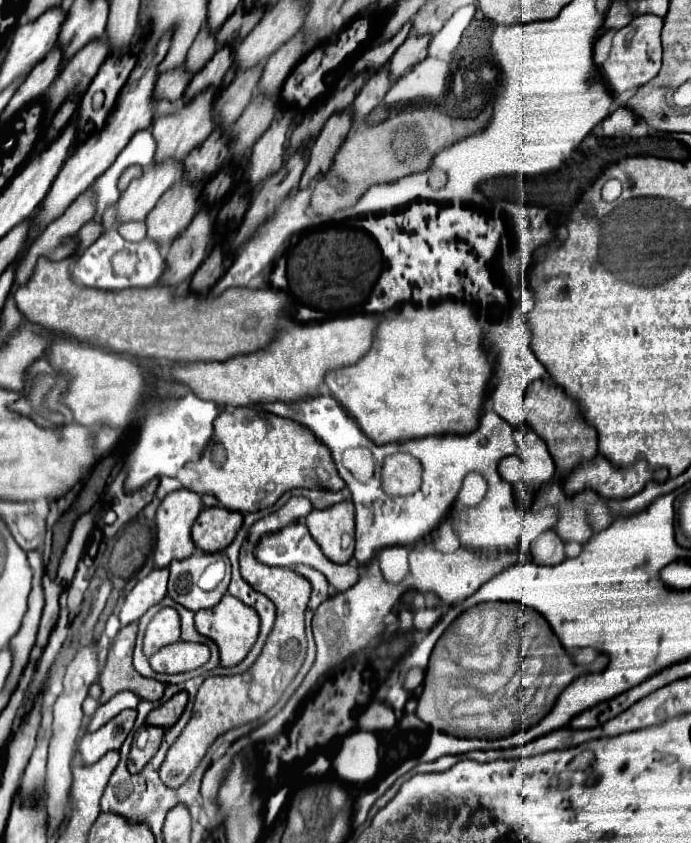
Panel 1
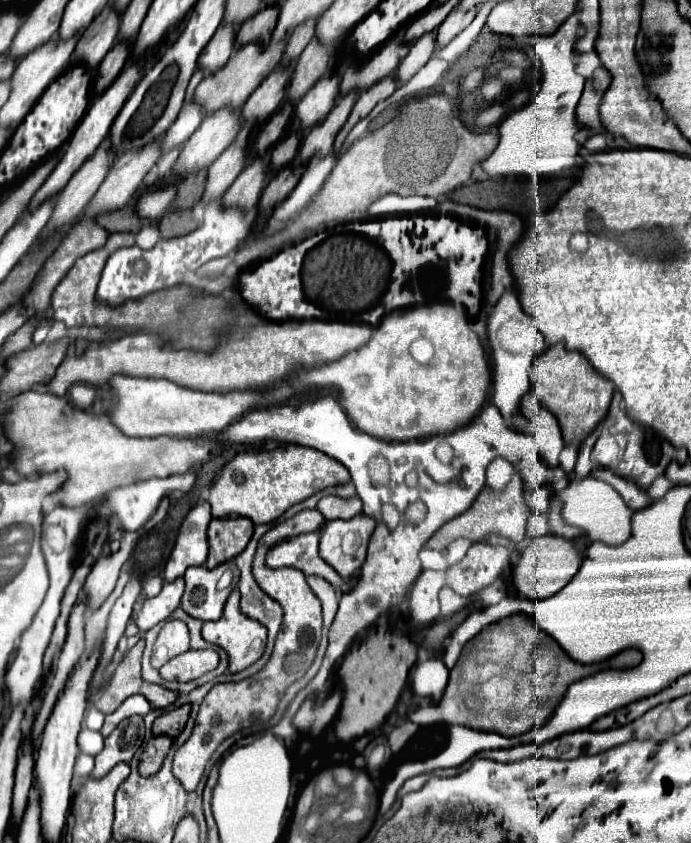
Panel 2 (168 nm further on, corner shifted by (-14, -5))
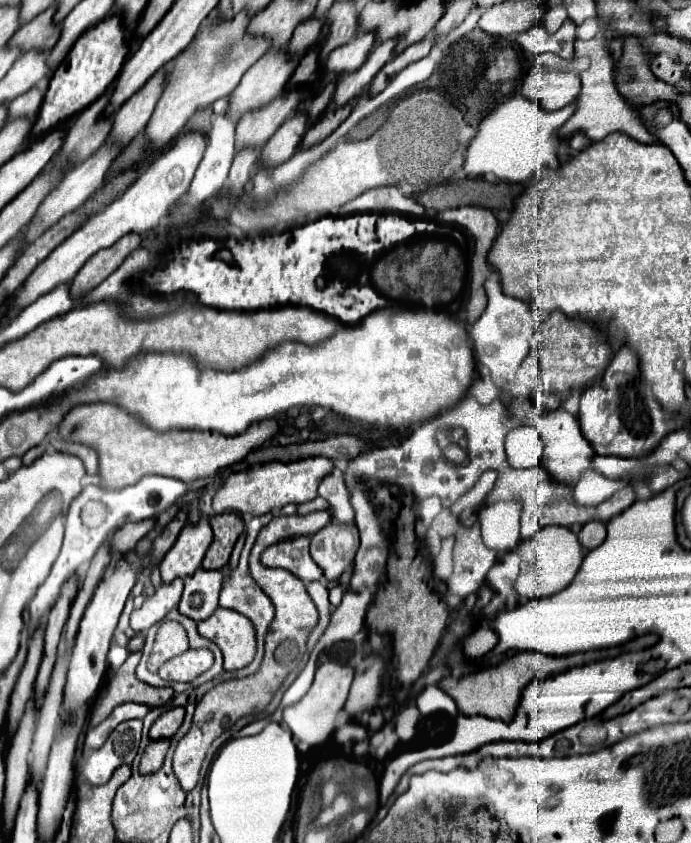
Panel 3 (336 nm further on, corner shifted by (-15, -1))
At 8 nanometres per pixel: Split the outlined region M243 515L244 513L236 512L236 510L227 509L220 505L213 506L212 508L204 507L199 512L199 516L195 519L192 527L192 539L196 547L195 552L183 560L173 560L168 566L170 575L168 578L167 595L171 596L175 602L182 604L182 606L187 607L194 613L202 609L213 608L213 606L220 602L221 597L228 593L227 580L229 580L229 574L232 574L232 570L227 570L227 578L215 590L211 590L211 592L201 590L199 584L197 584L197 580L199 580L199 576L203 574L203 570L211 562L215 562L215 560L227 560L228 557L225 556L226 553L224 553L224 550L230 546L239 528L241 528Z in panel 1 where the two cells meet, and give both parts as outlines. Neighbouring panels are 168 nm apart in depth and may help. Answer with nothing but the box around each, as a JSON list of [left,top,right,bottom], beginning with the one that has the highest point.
[[192,505,243,553],[167,549,232,613]]

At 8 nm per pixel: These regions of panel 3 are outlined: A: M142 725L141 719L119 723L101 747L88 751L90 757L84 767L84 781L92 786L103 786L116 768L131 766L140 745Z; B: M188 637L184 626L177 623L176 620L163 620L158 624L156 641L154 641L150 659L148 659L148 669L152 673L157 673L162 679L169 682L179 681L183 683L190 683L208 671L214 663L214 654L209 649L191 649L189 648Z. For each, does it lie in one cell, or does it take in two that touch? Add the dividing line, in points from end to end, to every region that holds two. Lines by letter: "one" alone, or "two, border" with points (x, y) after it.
A: one
B: two, border (189, 648), (166, 660), (157, 671)

